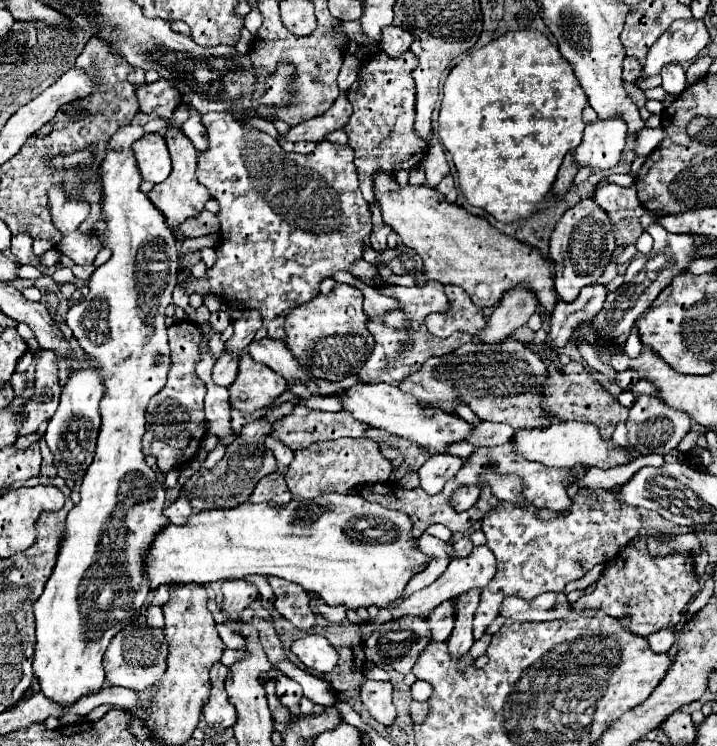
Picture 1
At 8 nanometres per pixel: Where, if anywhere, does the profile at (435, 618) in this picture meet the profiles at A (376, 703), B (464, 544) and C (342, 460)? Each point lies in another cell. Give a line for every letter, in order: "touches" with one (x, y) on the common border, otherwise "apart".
A: apart
B: apart
C: apart

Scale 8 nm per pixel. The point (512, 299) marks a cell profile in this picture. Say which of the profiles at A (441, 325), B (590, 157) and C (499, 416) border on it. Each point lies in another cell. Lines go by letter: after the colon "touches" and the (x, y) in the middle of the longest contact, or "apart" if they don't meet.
A: touches (479, 329)
B: apart
C: touches (493, 343)

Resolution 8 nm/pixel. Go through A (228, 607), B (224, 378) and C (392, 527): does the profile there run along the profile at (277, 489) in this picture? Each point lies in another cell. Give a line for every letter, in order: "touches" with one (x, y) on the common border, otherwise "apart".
A: apart
B: apart
C: touches (270, 500)

